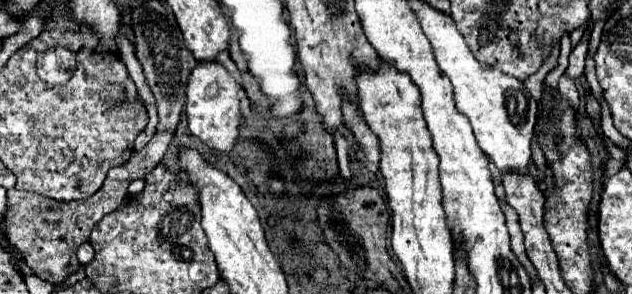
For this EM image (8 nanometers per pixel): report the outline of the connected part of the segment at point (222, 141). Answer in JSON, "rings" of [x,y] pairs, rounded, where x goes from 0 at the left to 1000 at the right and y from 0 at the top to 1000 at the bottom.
{"rings":[[[313,211],[307,238],[301,238],[301,265],[294,279],[294,395],[301,449],[323,490],[342,510],[367,510],[380,429],[380,333],[373,272],[351,218]]]}

